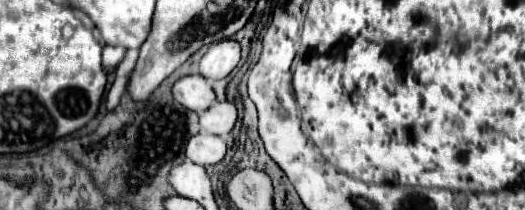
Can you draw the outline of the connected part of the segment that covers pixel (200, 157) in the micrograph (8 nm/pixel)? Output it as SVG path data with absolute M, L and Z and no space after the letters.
M193 135L187 143L187 159L197 165L215 165L227 153L227 145L223 137L217 135Z

